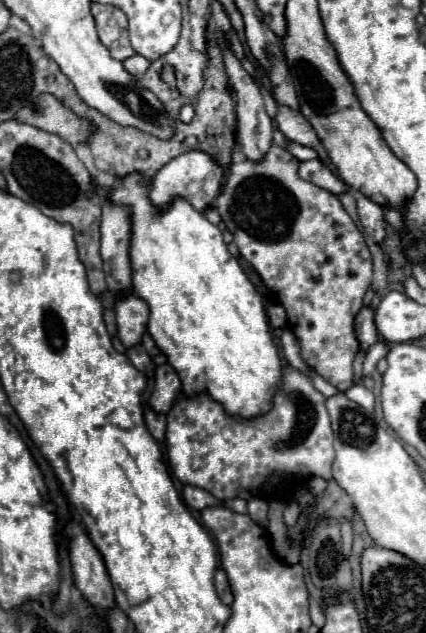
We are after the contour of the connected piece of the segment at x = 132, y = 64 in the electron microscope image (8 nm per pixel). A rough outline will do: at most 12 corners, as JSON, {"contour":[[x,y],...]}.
{"contour":[[139,54],[123,60],[127,72],[135,78],[147,72],[149,62]]}

